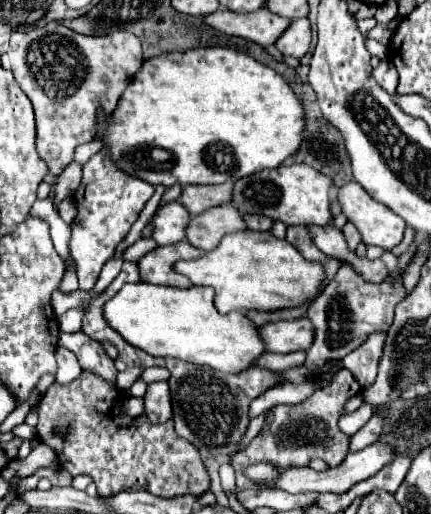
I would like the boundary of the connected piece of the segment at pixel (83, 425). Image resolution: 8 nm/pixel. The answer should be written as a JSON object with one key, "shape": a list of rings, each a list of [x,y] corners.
{"shape":[[[83,370],[83,374],[73,380],[71,384],[57,384],[53,382],[47,390],[47,394],[37,404],[39,424],[37,424],[37,436],[43,444],[51,446],[53,452],[59,456],[59,466],[64,468],[71,476],[87,474],[93,478],[97,486],[99,496],[111,496],[117,492],[131,492],[131,490],[145,490],[161,498],[175,498],[191,494],[199,498],[205,494],[211,486],[211,478],[199,458],[199,452],[189,440],[183,440],[175,436],[173,420],[165,424],[151,424],[147,416],[131,418],[123,410],[121,392],[115,384],[109,384],[101,376]]]}

